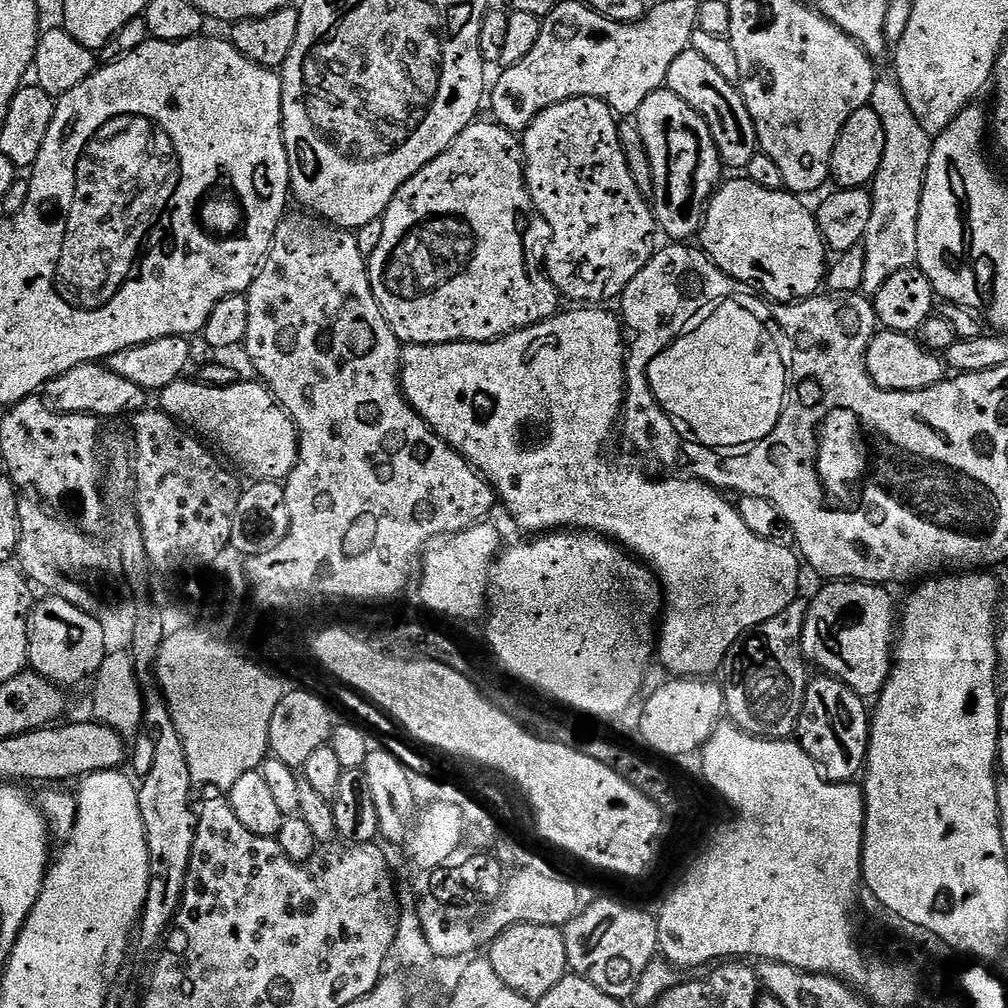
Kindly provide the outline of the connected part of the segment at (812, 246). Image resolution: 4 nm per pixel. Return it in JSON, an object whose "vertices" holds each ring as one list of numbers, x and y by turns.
{"vertices":[[741,178,741,180,725,179,720,187,712,193,711,200,708,201,708,207,704,213,704,225,698,233,699,247,704,251,713,264,717,264,725,274,725,277,737,280,740,284,749,284,749,289,755,290,757,293,763,294,769,301,778,304,795,304,797,300,806,300,809,296,817,295,821,291,822,285,826,280,826,259,824,260,824,252,826,253,826,245,820,227,816,225,816,217,813,209,807,208,803,204,799,195,793,194,787,190,766,190,762,186,758,186,753,180]]}

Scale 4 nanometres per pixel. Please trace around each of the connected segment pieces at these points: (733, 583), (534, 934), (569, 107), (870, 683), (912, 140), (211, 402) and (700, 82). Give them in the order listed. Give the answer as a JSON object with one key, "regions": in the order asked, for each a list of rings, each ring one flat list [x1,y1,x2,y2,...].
{"regions":[[[576,306,573,312,561,310,555,316,551,316,549,320,538,322,529,328,523,328,517,332,511,332,508,336,499,336,497,340,483,340,482,342,470,342,469,340,459,340,457,344,413,344,405,347,402,352,402,367,400,369,399,381,402,385,402,391,408,403,416,409,416,413,427,422,429,428,432,429,436,435,442,437,449,446,454,449,459,456,464,456,468,459,468,463,492,485,496,491,499,503,504,504,506,511,512,515,512,520,520,528,525,528,528,534,547,534,553,530,591,530,595,535,605,537,617,544,621,548,627,550,631,555,635,556,637,560,648,565,656,574,656,579,660,582,660,587,665,598,665,605,662,609,662,621,664,625,659,625,658,628,658,660,659,663,664,664,668,668,669,673,676,678,708,678,713,675,712,671,719,669,724,662,724,655,730,650,730,646,734,646,734,642,739,640,744,633,749,632,752,628,758,627,762,622,766,622,770,618,774,618,774,614,782,614,782,610,786,610,786,606,790,606,793,600,797,599,800,588,800,568,802,569,802,560,799,555,787,543,778,540,767,540,758,534,754,534,754,530,750,530,750,526,746,526,746,522,742,522,742,518,738,514,735,503,731,499,725,498,717,489,710,484,705,484,703,480,694,480,691,478,672,478,676,480,651,480,648,476,643,476,636,468,627,468,624,464,615,464,612,460,607,460,604,457,604,447,608,444,608,439,612,436,612,431,617,431,618,421,622,416,622,409,624,407,624,393,626,391,626,377,624,375,624,366,626,363,626,336,622,331,622,320,615,311,607,312,607,307,604,306]],[[515,924,499,932,487,945,486,959,490,966,494,966,494,971,498,973,498,978,510,986,518,994,522,994,526,999,533,1002,541,1000,563,976,569,975,568,955,566,954,566,938,563,931,554,926,542,926,541,924]],[[579,96,566,102,558,102,538,114,534,118,532,125,524,129,522,133,522,143,524,146,524,177,528,183,528,193,532,199,532,208,540,211,542,219,548,223,548,228,552,231,552,245,548,248,548,272,547,279,560,293,561,297,568,296,572,302,608,302,604,300,615,301,623,296,628,283,634,279,647,266,650,258,658,251,656,236,658,237,658,225,654,215,654,209,649,201,640,193,638,186,634,186,634,178,630,178,630,166,626,166,626,154,622,150,620,141,620,125,615,112,609,108,606,102,598,98,586,98]],[[828,582,825,583,825,588,817,594,816,597,811,597,808,606,808,617,804,623,804,655,809,661,812,660,820,667,819,671,825,676,832,676,836,680,842,681,846,686,850,686,850,690,854,690,861,698,879,697,881,690,884,689,884,683,888,681,888,676,892,673,892,661,894,659,894,633,898,628,898,608,892,605,892,596,887,587,878,584,862,584,859,582]],[[882,76,876,80,870,106,882,119,882,126,886,127,886,148,883,150,879,172,870,185,871,216,862,241,866,267,861,293,872,298,885,285,887,278,917,265,918,212,932,154,933,137,926,134,921,122,915,117,895,77]],[[181,378,160,389,159,407,167,416,181,425,191,426,213,445,220,444,219,451,249,468,256,475,253,477,280,482,292,473,298,455,296,425,263,383,241,382,225,388,211,388,189,380]],[[691,50,678,54,670,66,670,74,666,85,667,91,678,94,698,115,710,126,710,134,718,146,720,163,725,169,747,169,750,158,758,151,756,143,756,127,750,118,750,110,740,96,737,85,726,82,702,54]]]}

